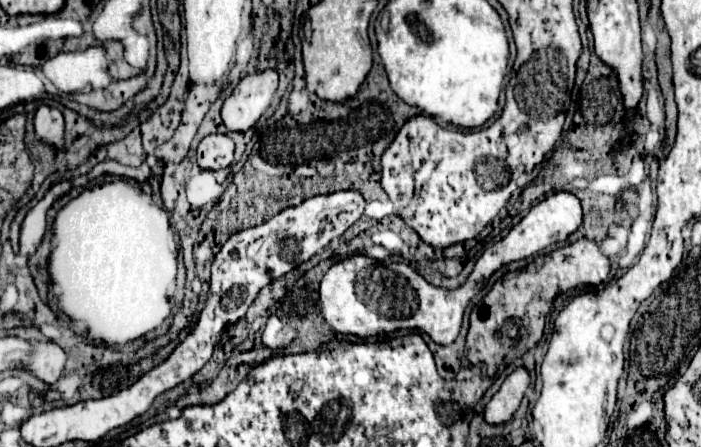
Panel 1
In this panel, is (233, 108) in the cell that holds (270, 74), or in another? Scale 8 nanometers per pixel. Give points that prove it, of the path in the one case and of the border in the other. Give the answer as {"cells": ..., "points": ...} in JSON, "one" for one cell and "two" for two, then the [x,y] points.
{"cells":"one","points":[[240,98]]}

